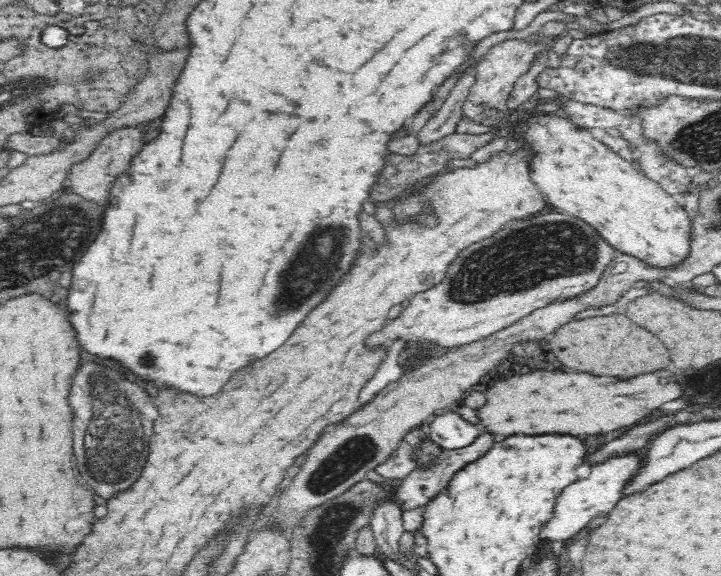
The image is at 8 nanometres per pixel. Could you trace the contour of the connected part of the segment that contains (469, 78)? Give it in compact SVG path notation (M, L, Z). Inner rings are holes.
M471 72L464 73L457 80L440 110L416 133L421 146L432 144L442 137L455 132L456 123L463 116L463 104L473 80L474 76Z

